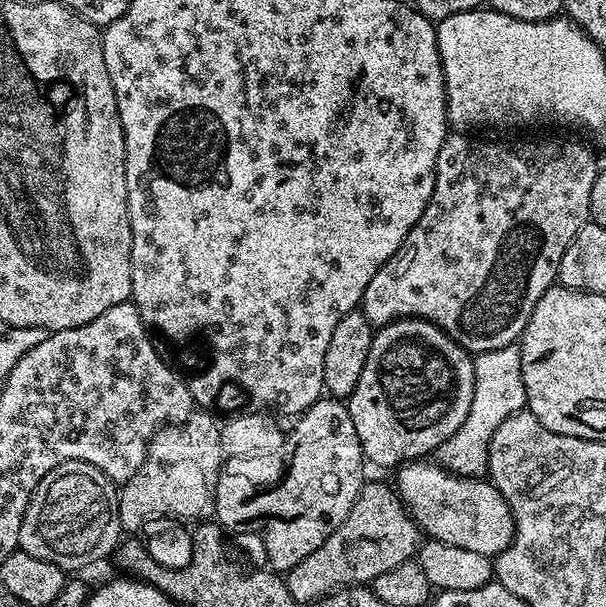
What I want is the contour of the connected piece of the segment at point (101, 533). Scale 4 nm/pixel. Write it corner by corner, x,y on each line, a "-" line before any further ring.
82,461
59,463
31,495
19,527
19,549
35,559
47,559
60,569
72,571
93,565
112,554
122,540
119,489
99,467

